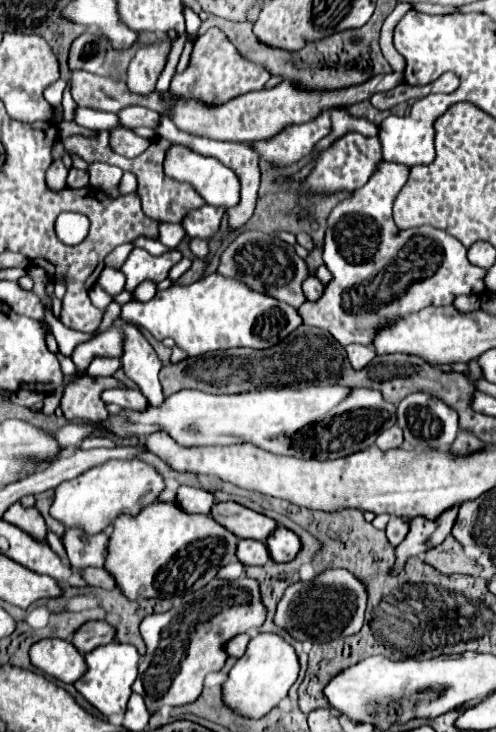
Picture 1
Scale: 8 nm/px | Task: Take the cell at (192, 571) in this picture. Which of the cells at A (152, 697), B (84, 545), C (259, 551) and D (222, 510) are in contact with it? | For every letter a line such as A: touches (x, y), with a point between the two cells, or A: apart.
A: touches (207, 583)
B: touches (104, 553)
C: touches (235, 549)
D: touches (223, 526)

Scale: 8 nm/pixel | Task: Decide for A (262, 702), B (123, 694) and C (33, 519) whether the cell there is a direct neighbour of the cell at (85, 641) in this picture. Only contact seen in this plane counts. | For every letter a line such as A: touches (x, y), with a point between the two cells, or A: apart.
A: apart
B: touches (98, 647)
C: apart

